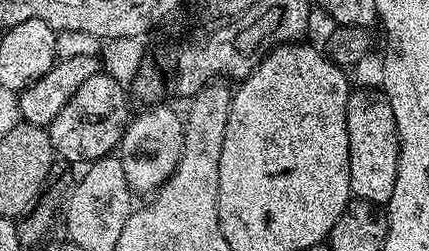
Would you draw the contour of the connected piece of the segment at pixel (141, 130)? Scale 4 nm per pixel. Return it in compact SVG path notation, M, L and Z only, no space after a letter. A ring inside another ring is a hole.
M151 105L139 116L128 122L125 133L117 148L117 158L121 161L121 169L125 169L125 177L129 181L132 192L139 191L144 197L150 196L167 182L177 169L177 161L183 148L183 128L185 119L171 107Z

